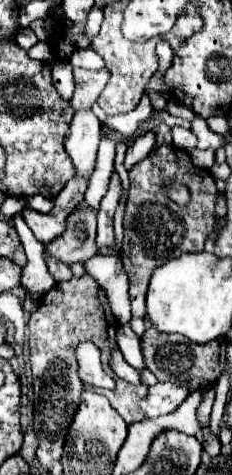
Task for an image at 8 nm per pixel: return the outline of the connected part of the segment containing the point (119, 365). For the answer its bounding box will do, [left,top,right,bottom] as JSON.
[111,351,141,385]

